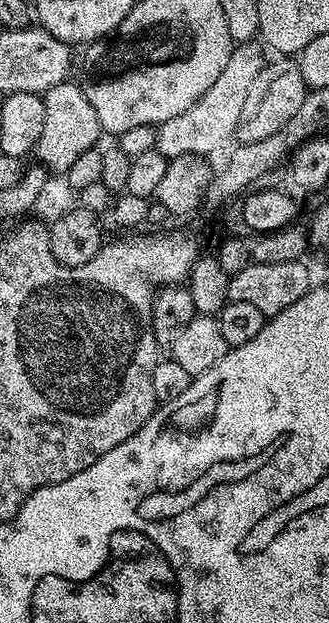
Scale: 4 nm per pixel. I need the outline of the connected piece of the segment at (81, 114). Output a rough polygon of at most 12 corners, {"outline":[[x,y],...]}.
{"outline":[[84,88],[43,93],[35,155],[64,175],[103,132]]}

